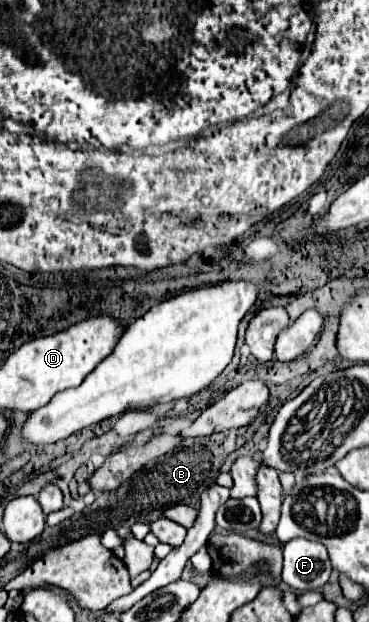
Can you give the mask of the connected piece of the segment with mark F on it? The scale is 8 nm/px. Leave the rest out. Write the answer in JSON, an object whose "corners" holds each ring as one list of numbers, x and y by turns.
{"corners":[[294,538,284,544,284,568,282,580,294,590,316,590,330,578,332,564,322,544]]}

